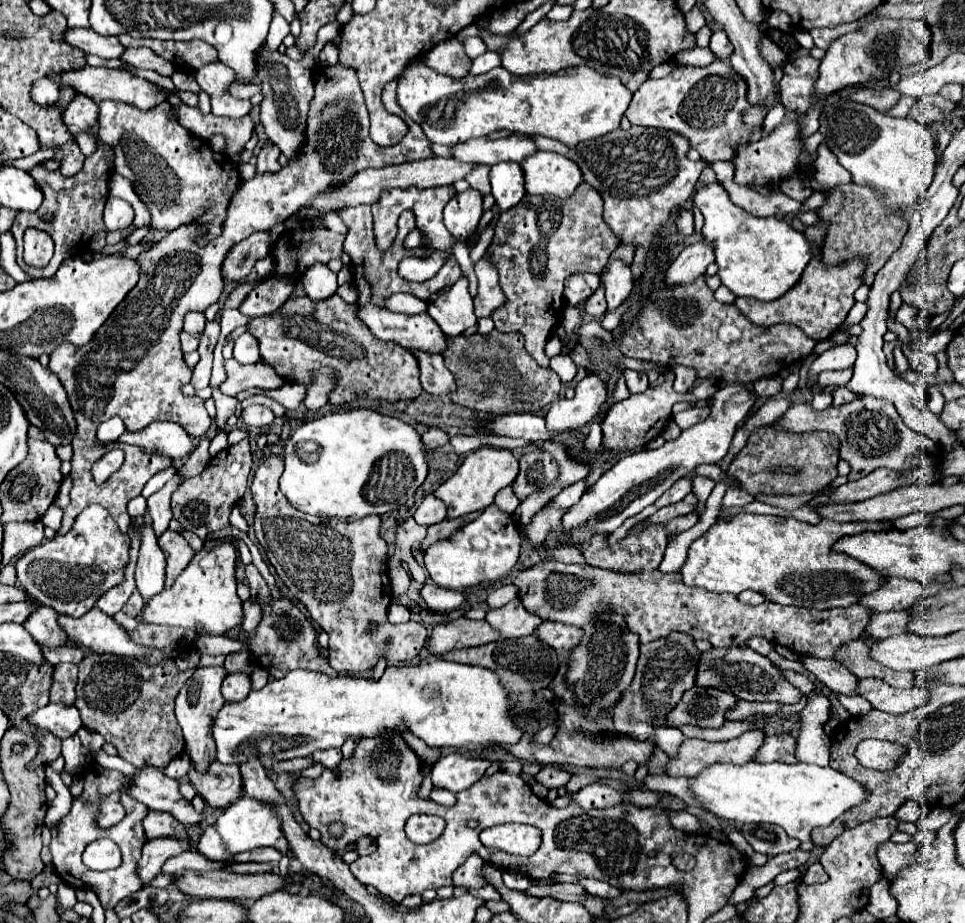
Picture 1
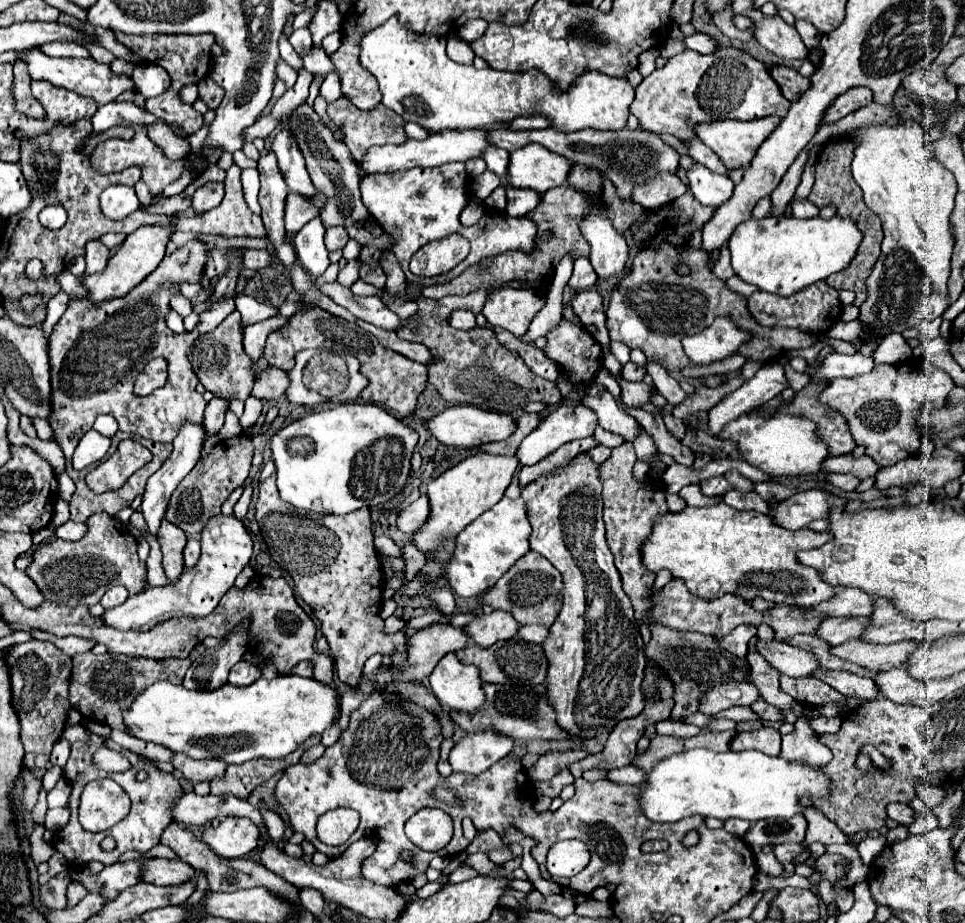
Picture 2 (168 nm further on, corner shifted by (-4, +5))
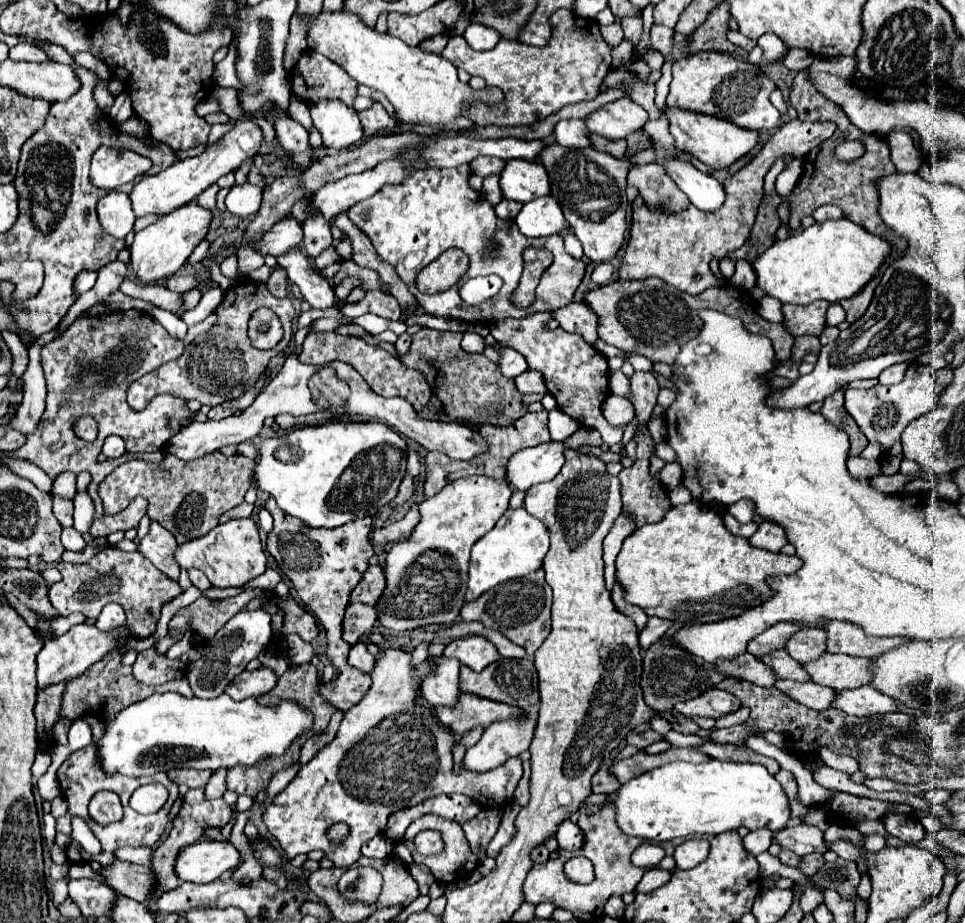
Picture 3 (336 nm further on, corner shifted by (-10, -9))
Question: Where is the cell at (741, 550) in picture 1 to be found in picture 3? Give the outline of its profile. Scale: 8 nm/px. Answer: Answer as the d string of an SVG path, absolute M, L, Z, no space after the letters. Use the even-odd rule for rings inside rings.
M689 502L673 506L661 522L645 524L623 540L621 552L615 560L615 582L621 586L625 600L643 608L647 616L667 618L673 620L675 626L685 626L719 622L723 618L733 618L739 612L743 614L745 610L759 606L765 598L769 598L769 594L773 594L765 584L765 576L791 574L799 566L801 560L795 556L749 546L747 538L743 540L727 532L723 518L717 512L707 510L707 506L699 502Z

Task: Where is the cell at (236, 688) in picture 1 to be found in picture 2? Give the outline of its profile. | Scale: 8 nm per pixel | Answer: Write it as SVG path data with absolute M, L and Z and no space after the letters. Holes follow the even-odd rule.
M241 660L239 664L235 664L235 666L231 668L229 684L233 684L233 686L249 686L249 684L253 684L253 682L259 680L259 678L261 678L259 668L257 668L255 664L251 664L251 662Z

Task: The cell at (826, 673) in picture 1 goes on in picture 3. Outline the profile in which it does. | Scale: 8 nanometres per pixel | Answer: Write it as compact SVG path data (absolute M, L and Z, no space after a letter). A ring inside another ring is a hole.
M749 652L739 654L739 658L731 658L727 662L715 662L713 666L725 676L731 676L737 680L747 680L747 682L753 682L757 686L769 688L777 680L777 676L771 672L771 668L767 668L763 662L759 662Z

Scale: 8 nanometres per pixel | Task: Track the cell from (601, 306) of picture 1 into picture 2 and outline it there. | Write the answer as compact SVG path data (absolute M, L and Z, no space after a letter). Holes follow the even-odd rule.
M597 290L579 292L573 300L573 310L585 326L587 324L599 326L597 342L607 346L609 344L609 334L607 334L607 326L605 326L605 306L603 306L601 294Z

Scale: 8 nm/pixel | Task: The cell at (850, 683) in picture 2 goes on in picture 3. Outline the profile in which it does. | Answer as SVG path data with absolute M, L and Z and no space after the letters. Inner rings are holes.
M775 680L775 688L787 694L791 700L813 708L813 710L827 710L831 708L831 700L837 696L837 690L827 686L819 686L813 682L795 682L795 680Z

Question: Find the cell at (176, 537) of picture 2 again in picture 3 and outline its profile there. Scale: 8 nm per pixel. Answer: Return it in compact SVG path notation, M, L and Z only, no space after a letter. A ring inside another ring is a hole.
M151 522L149 532L145 534L145 538L139 540L137 550L145 558L149 558L157 570L161 570L171 580L177 580L179 564L173 558L175 546L177 546L175 538L171 538L171 534L167 534L167 530L163 530L163 526L159 526L159 522Z

